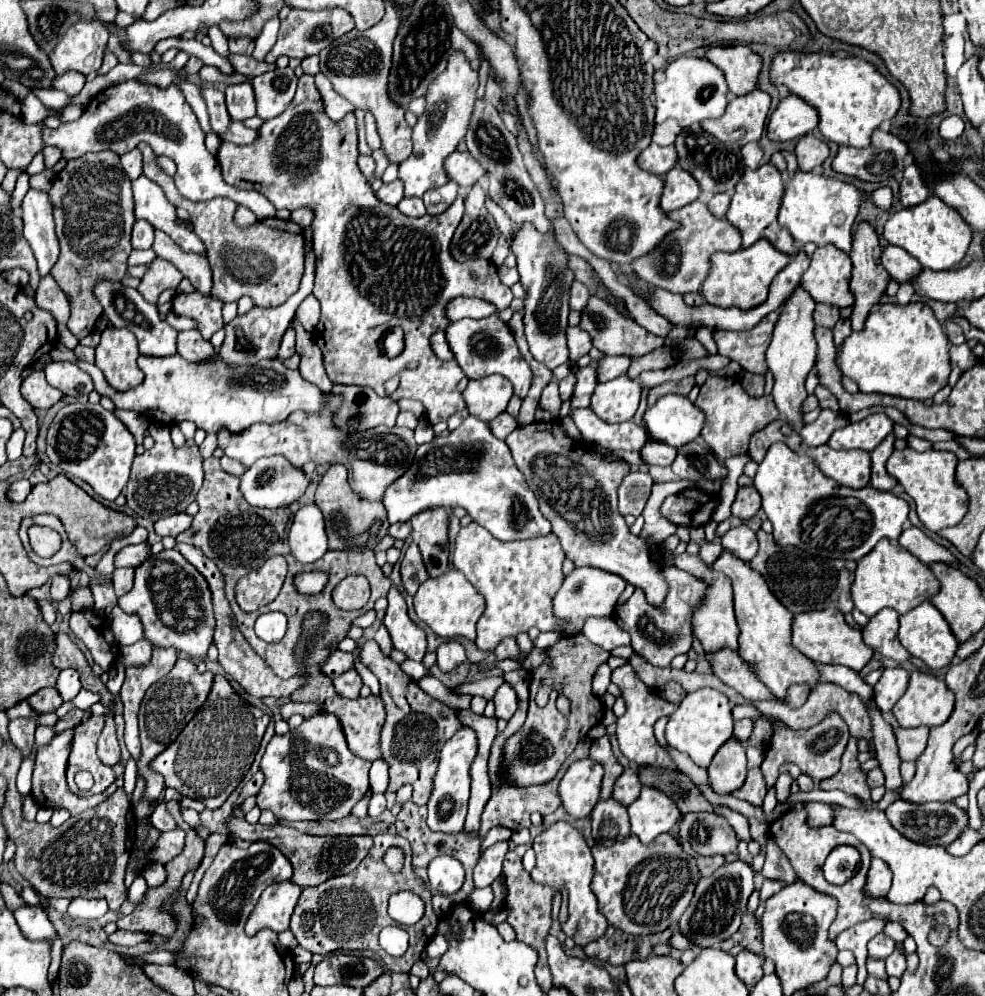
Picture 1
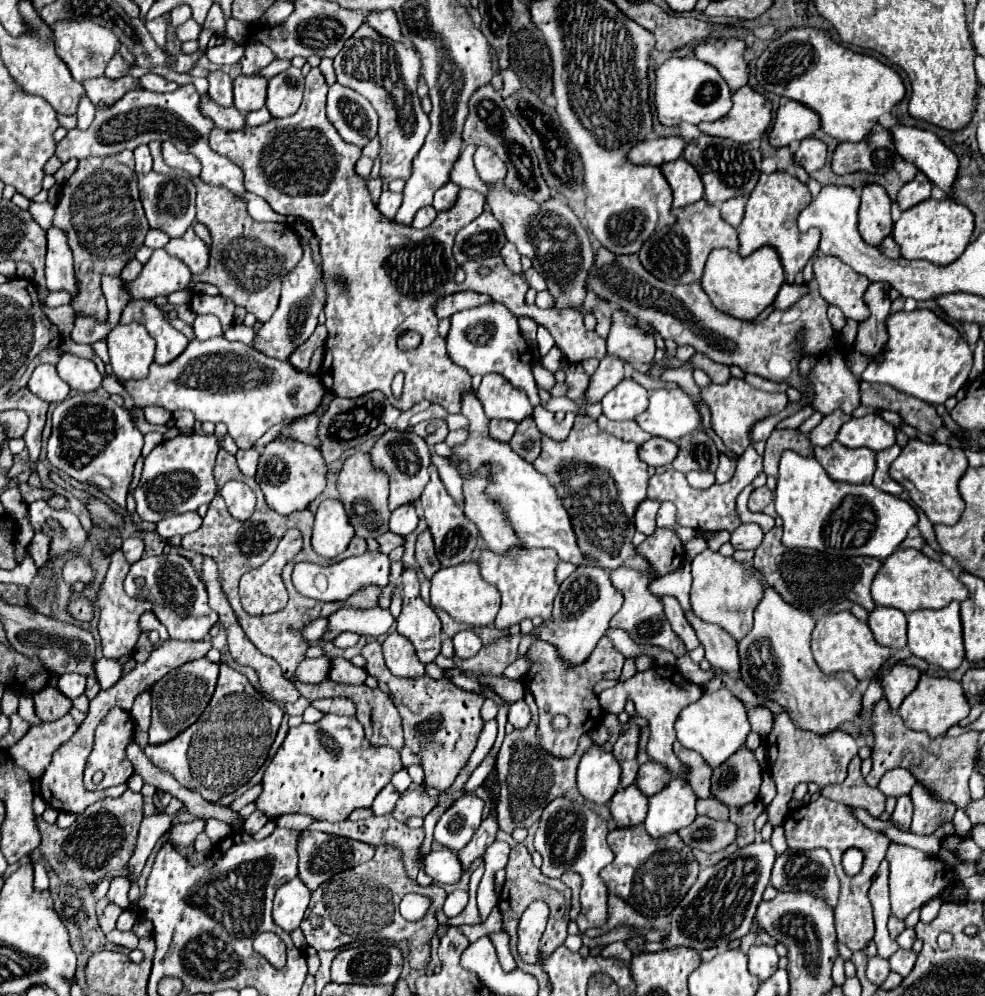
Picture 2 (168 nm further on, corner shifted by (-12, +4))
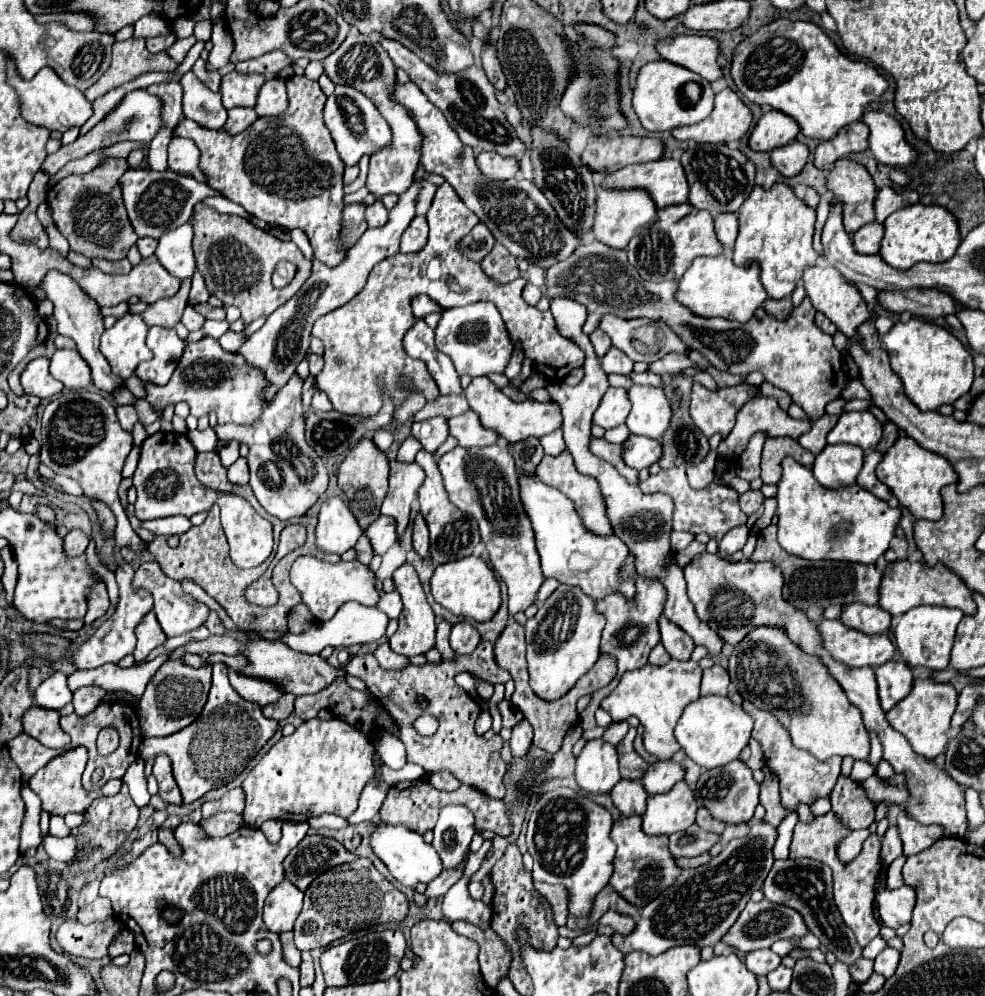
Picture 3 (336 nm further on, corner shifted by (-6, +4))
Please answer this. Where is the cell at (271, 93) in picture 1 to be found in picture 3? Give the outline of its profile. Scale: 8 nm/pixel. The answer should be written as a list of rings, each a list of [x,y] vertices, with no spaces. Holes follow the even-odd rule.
[[[270,78],[264,82],[258,102],[254,110],[258,116],[278,116],[288,108],[288,94],[286,94],[286,84],[280,78]]]

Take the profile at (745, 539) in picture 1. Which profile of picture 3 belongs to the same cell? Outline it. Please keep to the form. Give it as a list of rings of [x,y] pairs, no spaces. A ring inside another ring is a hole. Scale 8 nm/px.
[[[738,526],[738,528],[732,528],[724,538],[722,542],[718,544],[718,554],[722,558],[728,558],[730,554],[734,554],[736,550],[742,550],[744,544],[746,544],[746,538],[748,538],[748,526]]]

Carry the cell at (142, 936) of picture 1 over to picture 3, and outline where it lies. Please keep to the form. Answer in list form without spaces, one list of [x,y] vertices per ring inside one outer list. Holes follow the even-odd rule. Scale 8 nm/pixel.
[[[126,928],[122,930],[108,946],[108,954],[114,958],[114,956],[120,956],[120,954],[130,954],[134,950],[134,934]]]

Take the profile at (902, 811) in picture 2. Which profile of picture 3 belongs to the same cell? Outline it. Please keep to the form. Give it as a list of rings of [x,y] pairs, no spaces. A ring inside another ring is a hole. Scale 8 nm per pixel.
[[[890,824],[888,832],[882,838],[882,860],[888,866],[896,856],[902,854],[902,840],[900,840],[900,830],[896,824]]]

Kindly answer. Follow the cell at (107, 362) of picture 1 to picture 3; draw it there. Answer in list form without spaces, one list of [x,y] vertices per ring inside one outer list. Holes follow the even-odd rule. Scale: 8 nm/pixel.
[[[126,314],[102,334],[100,352],[120,378],[130,378],[140,362],[150,360],[152,352],[146,346],[148,326],[140,314]]]

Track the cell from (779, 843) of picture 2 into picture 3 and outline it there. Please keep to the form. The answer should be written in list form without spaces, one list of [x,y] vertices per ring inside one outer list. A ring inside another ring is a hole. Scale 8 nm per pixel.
[[[788,812],[788,816],[780,822],[776,844],[774,844],[776,858],[788,858],[788,846],[790,846],[790,838],[792,838],[792,830],[794,830],[796,822],[798,822],[798,816],[792,812]]]

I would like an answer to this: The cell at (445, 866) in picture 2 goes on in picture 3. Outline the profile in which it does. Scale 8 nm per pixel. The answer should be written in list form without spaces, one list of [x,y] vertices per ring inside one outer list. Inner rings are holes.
[[[380,822],[374,836],[372,836],[372,848],[374,848],[376,856],[388,866],[390,874],[398,882],[402,882],[404,886],[414,888],[418,882],[428,884],[434,878],[438,878],[440,872],[442,872],[442,860],[440,860],[438,852],[434,850],[434,846],[426,844],[418,832],[410,832],[408,828],[386,826],[386,824]]]

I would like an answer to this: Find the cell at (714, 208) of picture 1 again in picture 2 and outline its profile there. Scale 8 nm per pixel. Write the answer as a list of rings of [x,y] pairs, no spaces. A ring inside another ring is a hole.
[[[738,196],[738,198],[732,198],[732,200],[724,202],[724,204],[720,206],[720,210],[722,210],[722,218],[724,218],[730,226],[738,228],[740,222],[742,222],[742,216],[744,216],[744,200],[742,200],[740,196]]]

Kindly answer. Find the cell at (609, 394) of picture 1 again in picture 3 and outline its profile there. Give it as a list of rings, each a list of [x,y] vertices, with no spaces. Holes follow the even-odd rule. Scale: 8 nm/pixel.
[[[608,388],[598,410],[594,412],[594,422],[604,430],[624,424],[626,416],[630,414],[630,400],[624,388]]]

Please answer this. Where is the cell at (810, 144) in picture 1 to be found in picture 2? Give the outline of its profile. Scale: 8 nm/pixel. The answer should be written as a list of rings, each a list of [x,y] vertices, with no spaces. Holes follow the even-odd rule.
[[[806,138],[800,142],[798,150],[792,154],[794,162],[802,166],[808,174],[816,172],[824,166],[826,162],[826,144],[816,140],[816,138]]]

